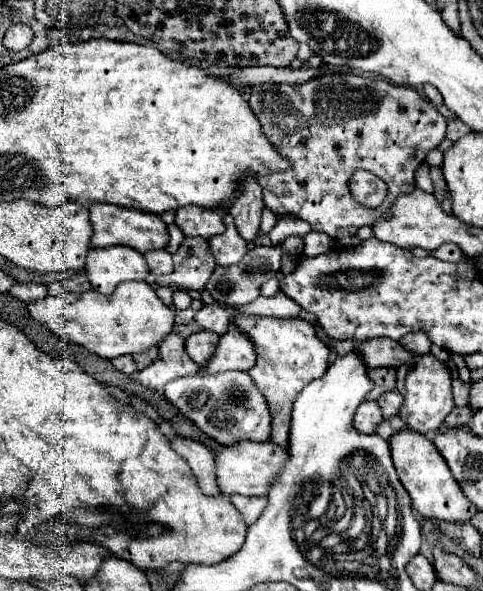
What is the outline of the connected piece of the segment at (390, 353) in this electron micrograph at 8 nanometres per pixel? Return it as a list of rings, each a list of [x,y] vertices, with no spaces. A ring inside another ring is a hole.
[[[373,338],[367,342],[357,344],[357,350],[361,352],[365,364],[369,368],[375,366],[389,366],[389,368],[399,368],[403,364],[413,364],[419,356],[417,354],[407,354],[399,342],[391,338]]]

